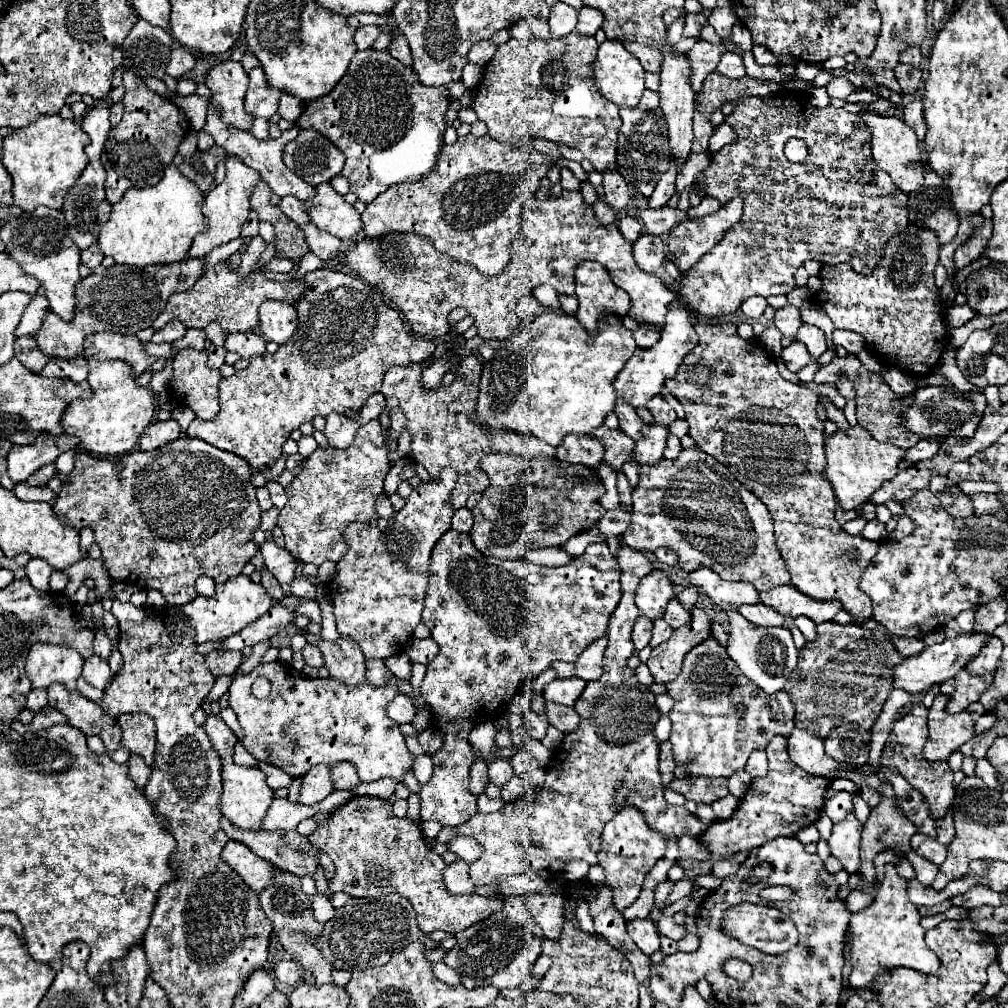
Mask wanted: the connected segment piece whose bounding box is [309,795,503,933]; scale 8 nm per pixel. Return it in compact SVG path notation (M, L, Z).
M353 797L343 807L331 813L311 835L313 847L325 851L333 865L335 875L329 881L329 891L343 891L351 897L379 897L399 893L413 903L417 925L423 933L443 929L449 933L463 931L489 915L501 911L501 895L453 895L443 883L445 861L427 845L421 825L409 817L395 817L391 803L379 797Z

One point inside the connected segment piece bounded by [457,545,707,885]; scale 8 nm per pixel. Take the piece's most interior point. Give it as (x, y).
(545, 830)

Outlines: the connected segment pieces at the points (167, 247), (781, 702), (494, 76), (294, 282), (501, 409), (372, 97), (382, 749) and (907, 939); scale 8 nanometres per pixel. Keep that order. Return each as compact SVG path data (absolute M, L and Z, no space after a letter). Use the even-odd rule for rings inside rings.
M171 165L155 187L131 189L119 203L113 205L111 217L99 233L99 247L121 265L147 267L183 261L193 237L207 231L207 219L201 205L203 195L199 187L181 175L175 165Z
M709 637L693 651L689 651L683 659L683 669L675 681L667 683L667 695L675 701L675 707L669 711L673 729L669 741L673 743L675 763L685 767L691 777L729 777L731 773L745 767L749 753L753 749L765 749L773 735L789 737L795 727L795 705L785 691L777 691L775 695L767 695L759 691L751 679L747 679L731 659L727 659L727 649L715 639Z
M571 31L571 35L563 39L541 41L535 37L529 39L509 39L499 45L493 59L485 65L483 81L475 91L475 113L479 121L483 121L489 129L489 135L495 141L509 141L519 137L543 137L561 145L571 145L579 149L585 159L591 161L595 171L617 171L617 131L621 127L619 107L603 99L593 81L591 63L595 61L595 51L599 43L595 37L579 35Z
M221 261L217 263L211 271L207 271L203 275L203 279L199 279L199 283L195 283L195 287L191 287L191 291L181 291L179 295L171 295L165 311L153 321L153 327L155 329L161 329L165 327L169 321L181 321L187 329L203 329L207 327L207 323L211 321L217 321L227 333L249 333L249 331L255 331L259 327L259 307L261 303L273 299L273 301L285 301L285 303L291 303L295 305L299 299L303 297L303 277L291 277L287 281L273 281L269 277L263 275L261 267L257 267L255 271L251 271L247 277L241 277L239 275L239 269L231 269L229 267L229 261Z
M561 309L543 311L527 329L523 329L521 343L519 337L513 337L513 341L501 341L501 349L491 361L483 365L477 401L479 423L491 429L505 427L511 431L533 435L553 447L557 447L567 433L591 433L603 423L607 413L615 409L617 395L611 383L623 369L623 365L631 359L635 349L637 345L633 339L633 331L623 325L623 317L619 315L603 315L597 323L597 331L589 333L575 315L563 313Z
M357 51L349 63L347 73L335 85L335 89L321 99L313 99L305 105L305 111L297 119L297 125L303 129L315 129L331 143L335 143L345 155L343 177L349 179L351 191L363 203L371 203L377 195L387 191L393 185L405 181L419 181L431 167L437 163L439 149L443 145L443 133L447 129L443 117L449 109L449 91L447 87L427 87L419 83L411 67L401 65L389 51Z
M275 661L259 665L253 673L241 673L239 669L233 673L233 683L229 687L229 705L233 699L233 711L237 713L239 725L243 729L243 747L259 761L277 765L291 777L303 777L313 765L319 763L337 763L351 761L359 769L359 777L363 783L377 781L381 777L401 779L405 769L411 769L413 755L405 747L405 737L399 731L399 725L387 717L387 705L397 695L395 685L373 687L363 683L359 687L347 687L335 679L311 679L305 677L295 667ZM260 675L265 675L271 681L271 693L267 699L257 699L251 693L251 685Z
M887 865L885 881L875 901L867 909L851 915L845 945L849 949L849 963L851 963L849 985L855 991L871 987L871 983L875 983L875 979L883 971L889 971L893 967L911 967L921 973L935 973L939 969L937 955L923 941L925 929L919 925L921 915L917 907L907 899L905 889L907 881L895 873L893 865Z

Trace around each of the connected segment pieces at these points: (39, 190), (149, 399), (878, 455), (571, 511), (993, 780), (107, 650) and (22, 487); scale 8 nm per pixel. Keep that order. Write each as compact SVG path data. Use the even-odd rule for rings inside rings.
M57 113L55 115L39 115L39 119L35 119L27 127L15 129L7 137L3 137L1 165L13 177L13 203L17 207L21 207L23 211L33 211L37 205L45 205L45 207L51 207L51 209L61 209L65 191L77 181L77 177L81 175L81 171L87 165L87 155L83 151L87 143L89 143L89 137L79 127L79 123L73 121L73 119L63 119Z
M89 359L87 383L91 385L91 397L75 399L67 405L65 415L61 415L63 433L77 437L77 449L93 455L117 455L131 451L143 435L145 427L153 421L153 393L145 387L135 385L135 379L131 377L131 367L125 361Z
M861 425L849 427L845 431L835 431L831 437L827 437L825 439L825 455L827 455L825 477L829 479L841 509L849 511L869 501L871 495L881 487L881 483L897 475L897 465L903 459L903 453L905 453L903 449L891 443L881 443L873 439L871 433Z
M487 453L479 467L489 475L491 485L483 491L481 501L473 507L475 525L471 529L473 545L483 555L499 559L521 559L527 549L559 547L577 533L593 527L605 513L599 497L605 487L595 469L563 463L559 459L523 459L521 455ZM523 467L551 467L551 475L539 475L539 485L523 483ZM545 511L559 515L559 523L545 527Z
M981 759L981 761L976 762L975 775L981 778L989 789L999 790L997 771L995 771L995 767L991 767L991 763L987 759Z
M103 629L95 631L95 643L93 643L93 647L95 647L95 655L99 655L101 659L109 659L109 655L111 655L111 641L105 635Z
M19 483L19 485L13 487L13 493L21 501L45 501L45 503L51 503L55 499L55 493L47 485L31 487L29 483Z

